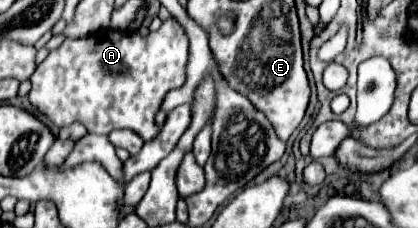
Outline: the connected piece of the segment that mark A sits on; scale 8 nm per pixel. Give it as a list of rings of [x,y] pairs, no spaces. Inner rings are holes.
[[[167,18],[159,30],[141,36],[139,32],[99,32],[81,40],[65,40],[53,50],[31,76],[31,104],[49,116],[59,128],[81,122],[89,134],[109,134],[119,128],[137,132],[143,142],[159,134],[155,114],[169,90],[185,84],[189,38],[177,18]]]

